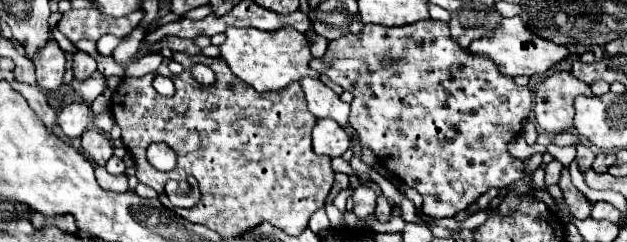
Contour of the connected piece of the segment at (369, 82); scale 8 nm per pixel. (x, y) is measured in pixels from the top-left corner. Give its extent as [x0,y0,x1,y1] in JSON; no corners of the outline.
[310,20,532,220]

